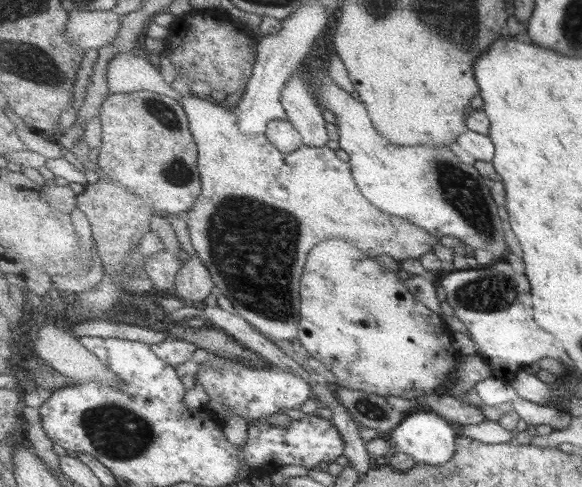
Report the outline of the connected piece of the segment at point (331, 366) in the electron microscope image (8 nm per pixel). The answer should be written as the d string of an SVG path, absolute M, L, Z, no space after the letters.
M328 239L308 255L301 281L301 318L297 339L308 354L321 361L337 379L338 386L382 397L394 395L418 399L424 395L446 395L451 377L464 356L455 346L453 333L438 313L430 311L408 289L406 281L385 268L356 245L344 239Z

